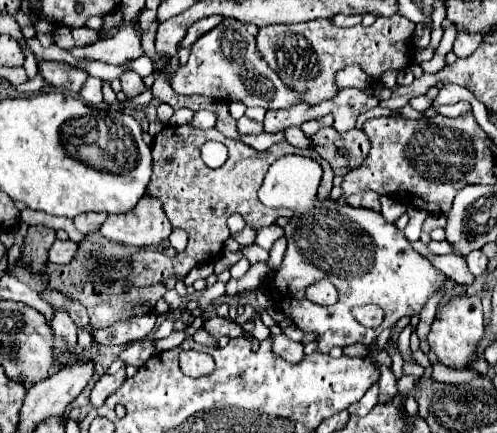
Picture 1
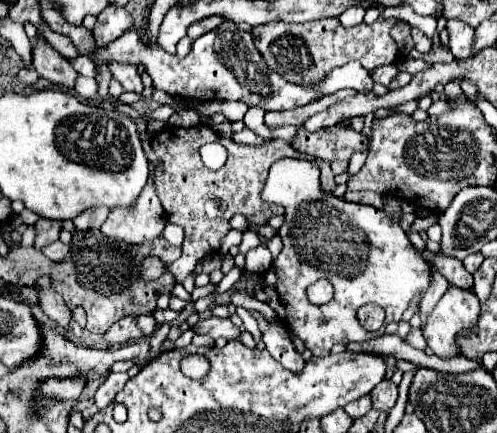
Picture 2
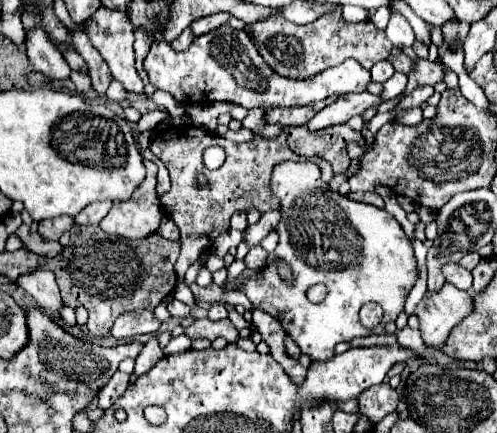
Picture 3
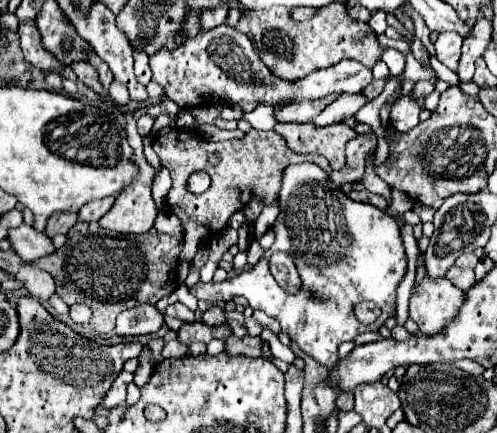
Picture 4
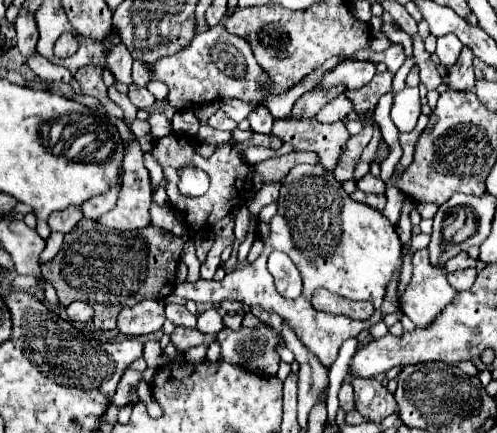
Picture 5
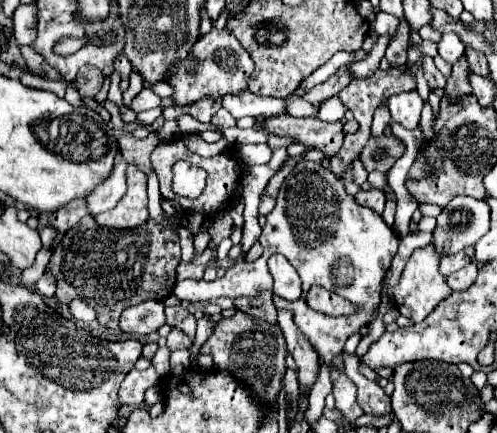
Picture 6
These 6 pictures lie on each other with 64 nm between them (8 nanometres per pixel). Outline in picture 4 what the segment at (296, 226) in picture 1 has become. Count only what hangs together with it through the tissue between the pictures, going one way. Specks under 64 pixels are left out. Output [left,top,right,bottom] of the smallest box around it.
[188,164,406,368]

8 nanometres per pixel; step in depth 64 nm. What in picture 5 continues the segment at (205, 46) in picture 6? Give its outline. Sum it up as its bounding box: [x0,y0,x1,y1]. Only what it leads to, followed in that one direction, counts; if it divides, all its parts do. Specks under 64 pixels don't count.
[152,24,268,110]

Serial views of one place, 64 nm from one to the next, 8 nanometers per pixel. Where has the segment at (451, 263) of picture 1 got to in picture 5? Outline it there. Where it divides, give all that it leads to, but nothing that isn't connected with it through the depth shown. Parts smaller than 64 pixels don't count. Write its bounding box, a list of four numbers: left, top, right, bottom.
[446,268,476,290]

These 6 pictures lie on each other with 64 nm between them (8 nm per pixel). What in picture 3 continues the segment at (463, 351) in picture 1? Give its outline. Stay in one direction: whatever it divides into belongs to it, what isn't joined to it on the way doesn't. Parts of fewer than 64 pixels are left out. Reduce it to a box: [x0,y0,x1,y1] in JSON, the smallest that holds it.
[414,284,472,348]

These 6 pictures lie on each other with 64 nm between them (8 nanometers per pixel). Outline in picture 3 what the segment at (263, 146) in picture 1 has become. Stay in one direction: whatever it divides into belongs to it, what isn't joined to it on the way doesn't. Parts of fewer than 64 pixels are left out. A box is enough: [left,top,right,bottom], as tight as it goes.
[218,128,252,142]

